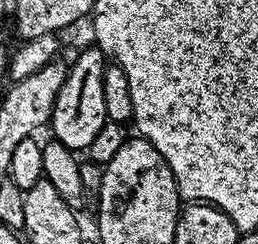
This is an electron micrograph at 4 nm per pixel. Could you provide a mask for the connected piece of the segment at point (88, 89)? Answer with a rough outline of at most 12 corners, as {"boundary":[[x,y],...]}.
{"boundary":[[89,44],[71,59],[54,100],[51,137],[87,151],[108,121],[106,55]]}

